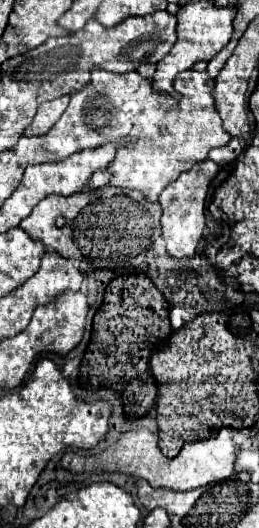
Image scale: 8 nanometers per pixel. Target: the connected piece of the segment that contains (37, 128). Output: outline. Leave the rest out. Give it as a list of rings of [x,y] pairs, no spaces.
[[[63,95],[59,99],[53,99],[53,101],[47,101],[39,107],[31,127],[25,129],[25,135],[27,137],[33,137],[33,135],[45,135],[55,123],[57,119],[63,115],[63,111],[67,109],[67,103],[69,103],[69,95]]]

